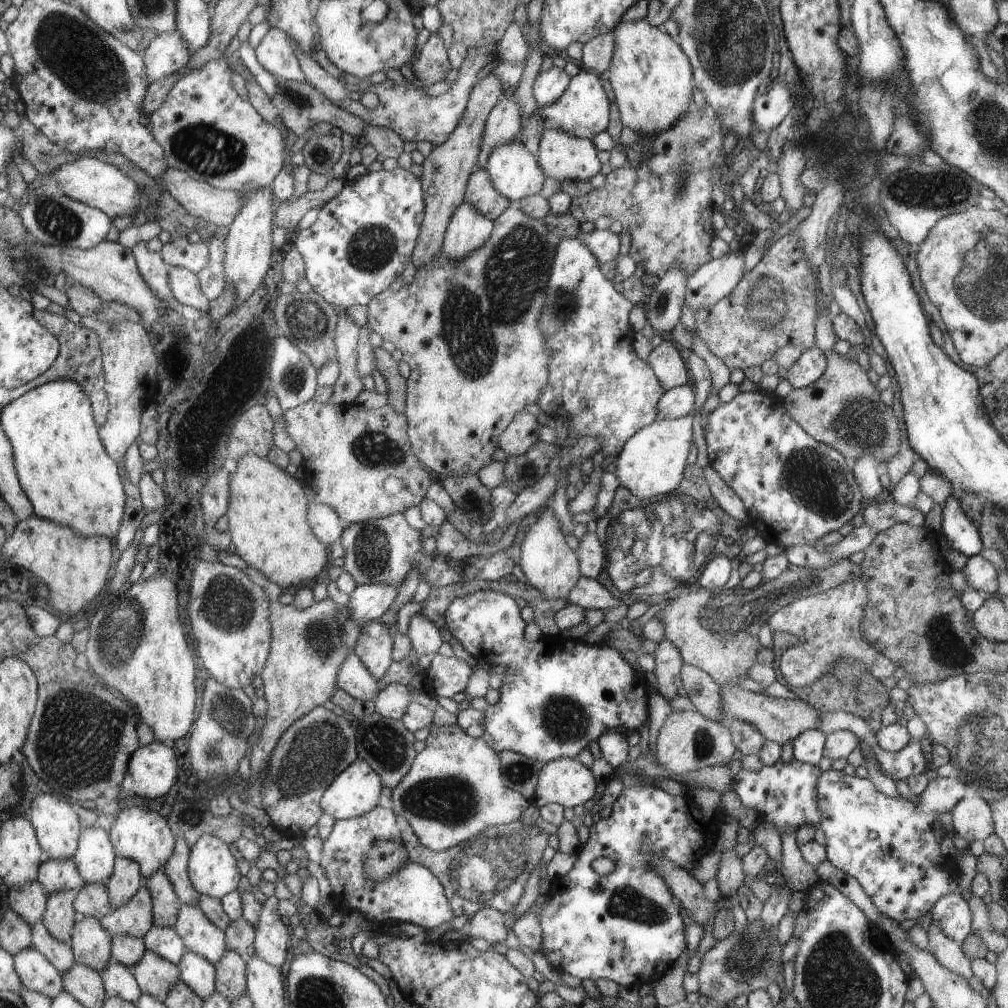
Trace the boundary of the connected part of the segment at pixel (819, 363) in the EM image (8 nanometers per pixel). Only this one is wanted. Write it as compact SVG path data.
M817 347L803 350L801 356L787 368L786 380L794 389L803 389L816 382L827 368L828 358Z

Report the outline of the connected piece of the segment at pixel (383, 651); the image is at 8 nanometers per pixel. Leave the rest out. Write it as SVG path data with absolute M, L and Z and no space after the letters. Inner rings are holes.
M381 619L371 620L362 626L354 652L376 680L381 679L393 663L392 644L389 626Z

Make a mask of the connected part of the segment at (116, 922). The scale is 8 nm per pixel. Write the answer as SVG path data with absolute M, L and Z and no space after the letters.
M142 886L124 906L117 908L99 921L110 936L126 934L143 939L153 925L153 902L150 890Z

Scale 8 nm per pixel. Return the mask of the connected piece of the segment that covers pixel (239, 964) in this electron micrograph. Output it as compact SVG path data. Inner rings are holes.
M226 950L224 958L215 966L215 991L222 994L230 1004L246 994L247 964L234 952Z

